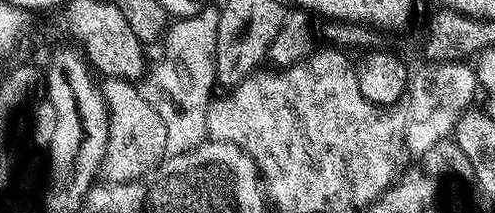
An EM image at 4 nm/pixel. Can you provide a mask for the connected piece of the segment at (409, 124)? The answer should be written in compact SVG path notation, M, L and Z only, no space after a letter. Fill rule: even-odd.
M427 61L424 67L419 67L410 72L407 80L407 93L405 103L408 108L415 107L412 111L408 110L405 115L405 143L409 148L412 147L416 153L428 151L437 141L448 138L454 132L455 120L459 118L464 109L472 106L471 98L477 92L477 80L475 68L467 61Z

